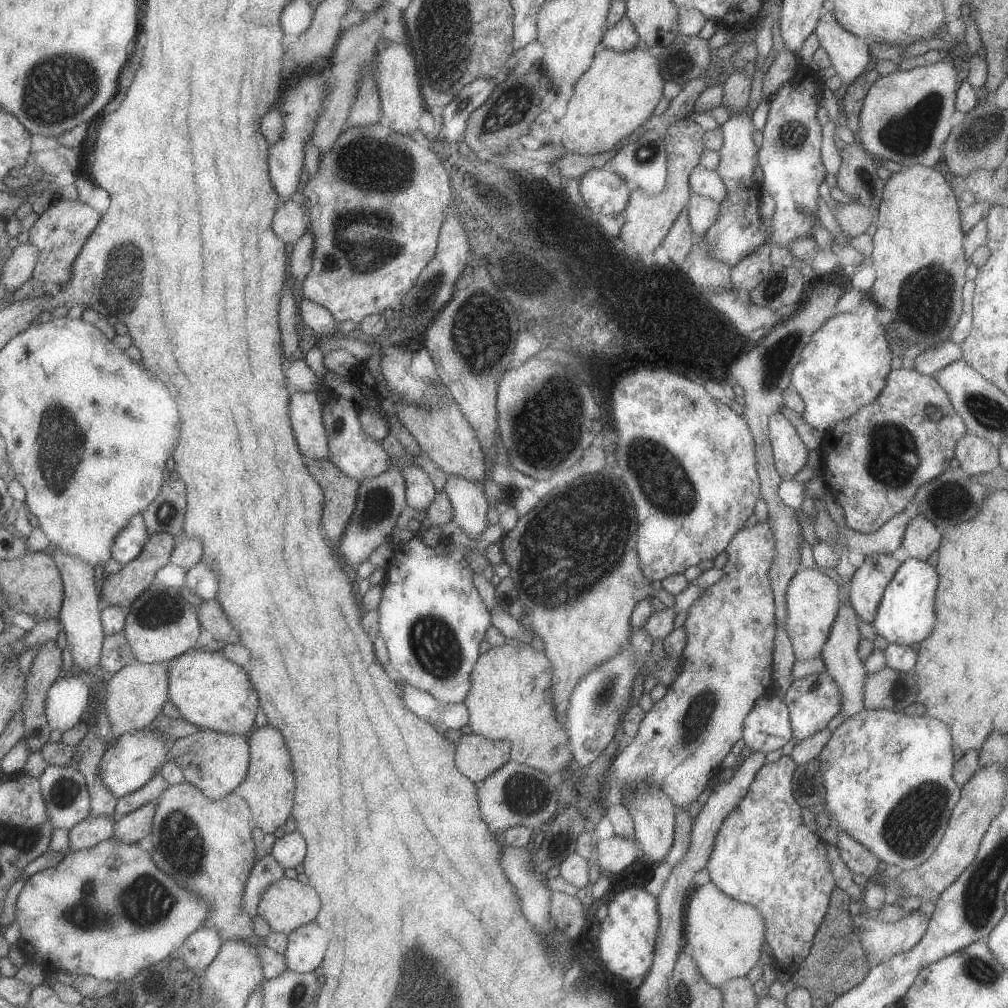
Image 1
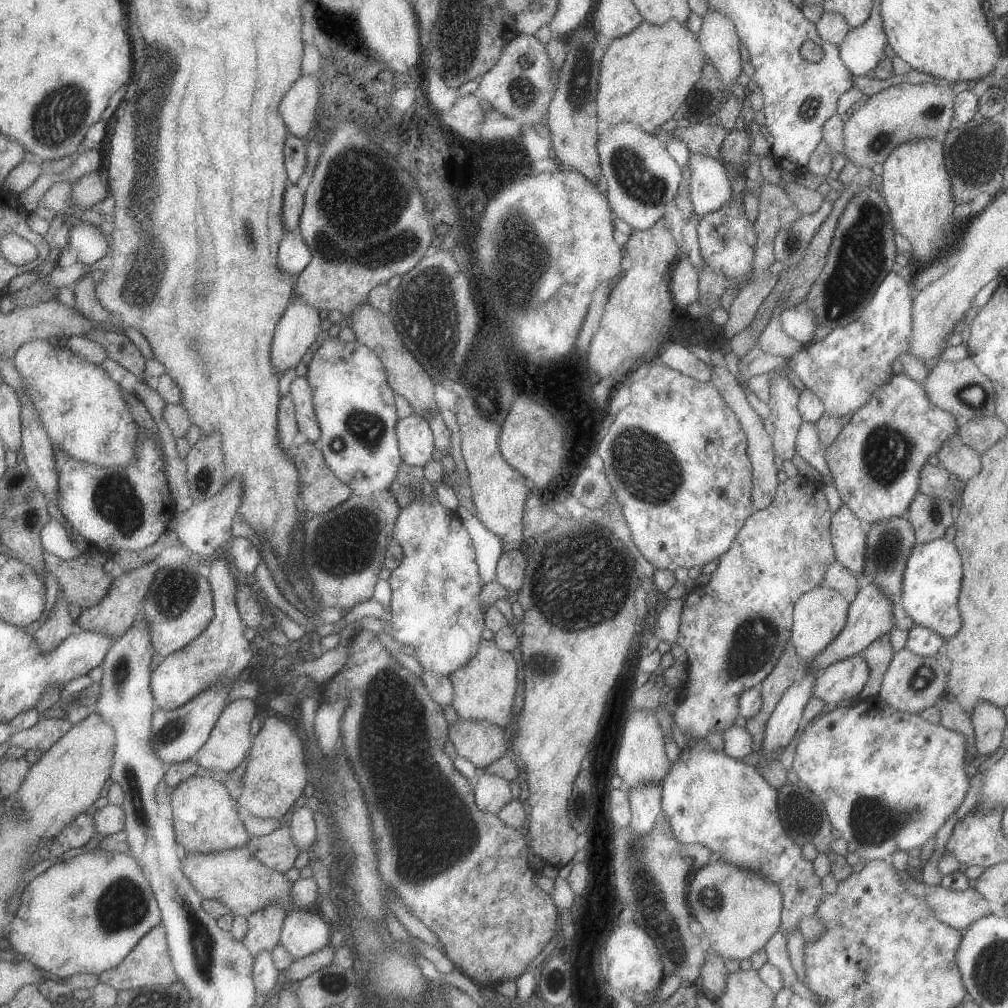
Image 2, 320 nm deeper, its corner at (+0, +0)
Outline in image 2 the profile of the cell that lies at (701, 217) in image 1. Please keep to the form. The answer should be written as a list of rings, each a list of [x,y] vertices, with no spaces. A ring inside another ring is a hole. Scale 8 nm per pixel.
[[[689,151],[689,195],[697,215],[718,210],[734,198],[725,164],[714,156]]]

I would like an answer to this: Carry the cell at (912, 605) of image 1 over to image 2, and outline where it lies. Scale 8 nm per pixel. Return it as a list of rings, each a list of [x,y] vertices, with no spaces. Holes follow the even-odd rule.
[[[942,537],[927,543],[916,543],[906,561],[903,578],[903,593],[899,599],[903,608],[914,622],[909,630],[905,647],[921,657],[934,657],[940,650],[946,650],[947,642],[962,628],[962,618],[958,610],[958,598],[962,588],[962,560],[954,541]]]

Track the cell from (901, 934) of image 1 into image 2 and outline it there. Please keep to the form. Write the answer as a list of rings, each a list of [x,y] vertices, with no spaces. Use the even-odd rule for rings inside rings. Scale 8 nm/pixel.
[[[941,885],[927,886],[927,894],[923,898],[936,918],[961,932],[965,932],[975,920],[993,914],[992,904],[989,900],[986,900],[975,888],[971,887],[963,891],[951,891]]]

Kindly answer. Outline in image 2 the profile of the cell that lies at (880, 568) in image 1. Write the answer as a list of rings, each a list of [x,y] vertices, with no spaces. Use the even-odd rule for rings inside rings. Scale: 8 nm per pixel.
[[[874,584],[861,588],[856,594],[855,600],[849,606],[847,621],[840,634],[828,643],[816,656],[807,662],[807,670],[816,673],[816,676],[823,670],[826,670],[831,664],[836,661],[850,658],[852,655],[857,655],[872,644],[881,634],[890,633],[893,625],[895,625],[894,614],[892,613],[892,600],[885,594],[880,592],[880,589]]]

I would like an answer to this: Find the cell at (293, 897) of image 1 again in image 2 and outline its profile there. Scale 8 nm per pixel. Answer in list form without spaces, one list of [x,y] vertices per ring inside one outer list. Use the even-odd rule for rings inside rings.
[[[248,843],[230,850],[209,853],[188,853],[182,859],[181,869],[203,899],[214,899],[226,906],[230,913],[248,917],[270,901],[286,903],[288,912],[296,909],[291,900],[292,882],[283,873],[262,864],[250,850]]]

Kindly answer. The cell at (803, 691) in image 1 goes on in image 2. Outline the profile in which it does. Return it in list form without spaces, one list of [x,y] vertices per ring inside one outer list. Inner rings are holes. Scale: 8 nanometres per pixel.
[[[863,654],[852,655],[850,658],[831,664],[814,678],[816,680],[814,695],[821,698],[829,708],[838,705],[848,705],[858,698],[862,689],[866,686],[869,676],[869,666]]]

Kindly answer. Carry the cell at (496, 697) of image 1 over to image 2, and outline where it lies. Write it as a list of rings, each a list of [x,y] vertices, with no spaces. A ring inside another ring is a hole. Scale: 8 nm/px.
[[[491,639],[479,642],[476,654],[458,670],[449,674],[454,696],[451,705],[463,719],[484,719],[505,728],[512,716],[514,694],[516,694],[518,664],[511,652],[500,650]]]

